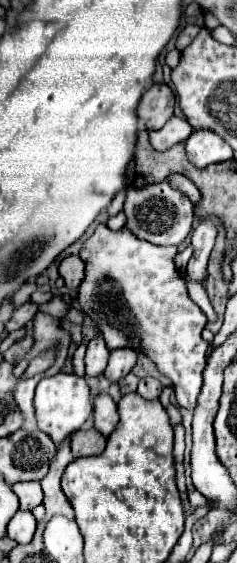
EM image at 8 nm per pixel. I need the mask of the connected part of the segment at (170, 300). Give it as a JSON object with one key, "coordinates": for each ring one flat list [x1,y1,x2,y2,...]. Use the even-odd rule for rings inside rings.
{"coordinates":[[98,225,94,235,82,245,80,257,86,263,86,277,78,289,78,303,82,311,98,321,98,329,108,343,108,349,118,347,136,347,146,353,158,369,172,379,176,399,180,407,194,409,198,403,200,387,202,387,202,371,206,367,208,343,202,339,202,329,206,325,206,315,202,309,188,297,186,285,180,279,180,273,174,265,178,249,176,247,158,247,152,243,144,243,130,235,130,231,110,231,106,225]]}

